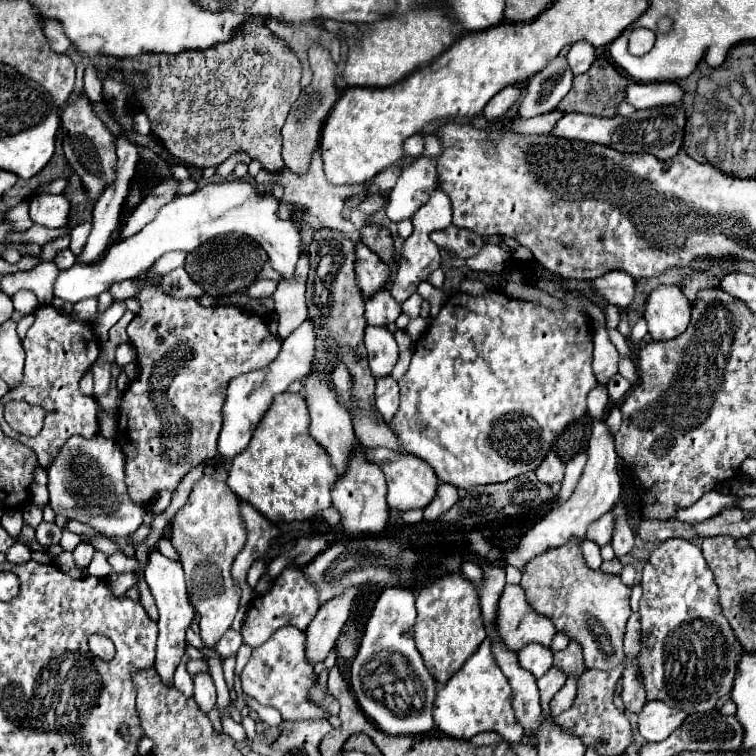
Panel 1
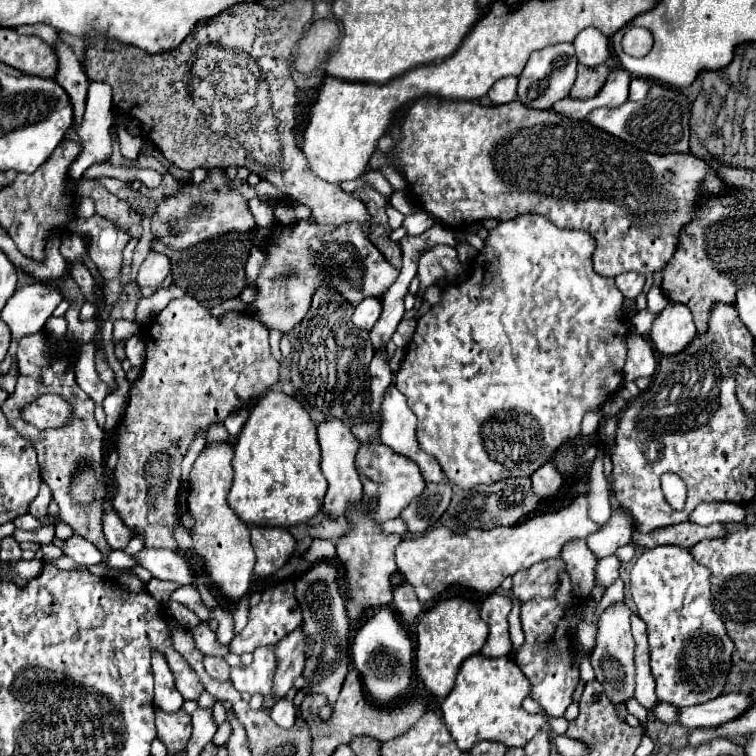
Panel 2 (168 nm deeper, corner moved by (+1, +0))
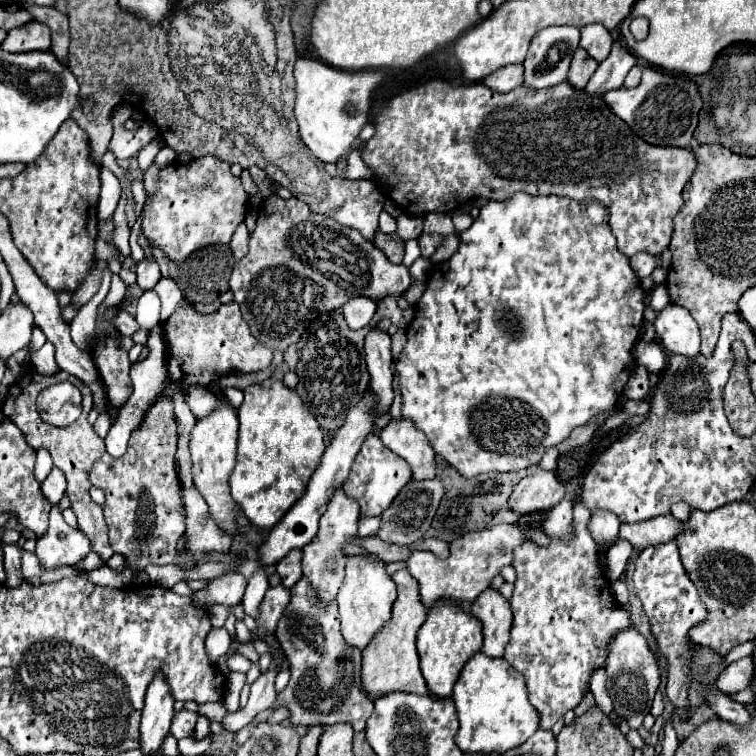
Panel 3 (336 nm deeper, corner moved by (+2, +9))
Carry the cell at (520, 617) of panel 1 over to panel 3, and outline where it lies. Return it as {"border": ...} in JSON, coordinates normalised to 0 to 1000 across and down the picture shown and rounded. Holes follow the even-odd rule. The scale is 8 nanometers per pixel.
{"border":[[[644,778],[623,802],[623,812],[628,812],[628,817],[634,817],[639,825],[639,865],[663,870],[673,849],[679,823],[673,794],[668,794],[660,780]]]}

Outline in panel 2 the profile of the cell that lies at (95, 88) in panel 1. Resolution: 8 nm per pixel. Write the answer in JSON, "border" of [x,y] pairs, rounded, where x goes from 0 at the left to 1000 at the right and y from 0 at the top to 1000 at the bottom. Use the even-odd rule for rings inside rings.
{"border":[[[119,110],[114,149],[101,171],[108,187],[108,202],[98,213],[93,231],[111,231],[122,218],[135,218],[148,208],[148,120],[140,110]]]}

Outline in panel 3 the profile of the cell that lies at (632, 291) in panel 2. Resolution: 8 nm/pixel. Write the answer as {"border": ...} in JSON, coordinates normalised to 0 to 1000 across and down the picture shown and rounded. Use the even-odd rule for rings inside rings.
{"border":[[[840,336],[840,339],[835,339],[832,349],[835,349],[837,360],[843,362],[843,368],[845,368],[845,370],[853,370],[853,368],[858,368],[861,360],[866,357],[869,341],[866,341],[866,339],[858,339],[858,336]]]}

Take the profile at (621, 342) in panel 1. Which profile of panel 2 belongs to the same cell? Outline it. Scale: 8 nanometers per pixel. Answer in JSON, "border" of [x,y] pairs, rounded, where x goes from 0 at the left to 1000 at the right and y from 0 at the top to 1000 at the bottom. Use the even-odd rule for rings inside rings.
{"border":[[[836,440],[831,446],[831,475],[825,483],[825,501],[841,504],[844,499],[862,499],[870,485],[870,472],[860,451]]]}

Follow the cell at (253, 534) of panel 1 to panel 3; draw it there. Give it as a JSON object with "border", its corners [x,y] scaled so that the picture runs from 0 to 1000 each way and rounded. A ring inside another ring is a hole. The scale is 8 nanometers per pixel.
{"border":[[[385,728],[377,738],[364,746],[364,754],[369,757],[377,778],[385,778],[398,765],[398,735],[398,728]]]}

